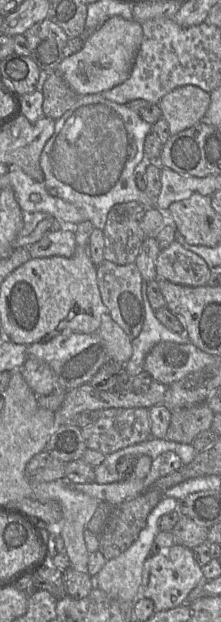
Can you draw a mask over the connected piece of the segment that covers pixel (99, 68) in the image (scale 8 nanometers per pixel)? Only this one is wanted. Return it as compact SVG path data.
M113 16L96 29L80 51L65 57L57 70L79 96L102 93L129 78L142 39L143 30L140 23Z

